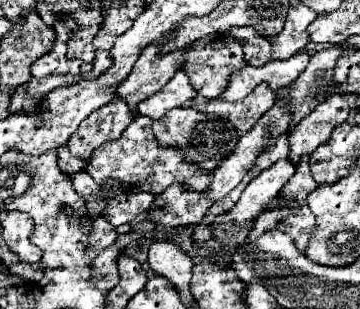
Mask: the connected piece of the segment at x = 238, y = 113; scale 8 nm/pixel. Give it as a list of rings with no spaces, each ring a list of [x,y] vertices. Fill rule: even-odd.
[[[263,84],[263,86],[257,86],[251,94],[247,94],[241,102],[209,100],[209,102],[195,102],[195,104],[187,102],[185,106],[191,106],[205,114],[217,114],[221,118],[229,118],[235,130],[239,134],[245,134],[247,130],[253,128],[257,118],[261,118],[261,114],[265,114],[269,106],[273,106],[273,102],[275,102],[273,90]]]

